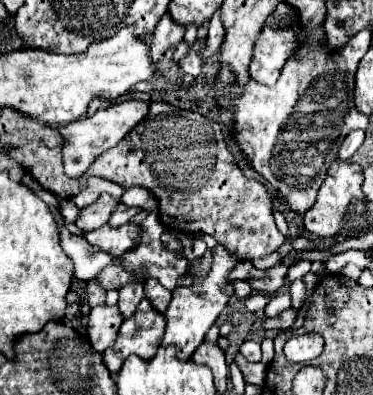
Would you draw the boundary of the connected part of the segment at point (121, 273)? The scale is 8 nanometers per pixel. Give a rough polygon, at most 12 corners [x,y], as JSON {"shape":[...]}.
{"shape":[[119,264],[107,266],[99,276],[105,290],[121,288],[133,274],[125,272]]}

